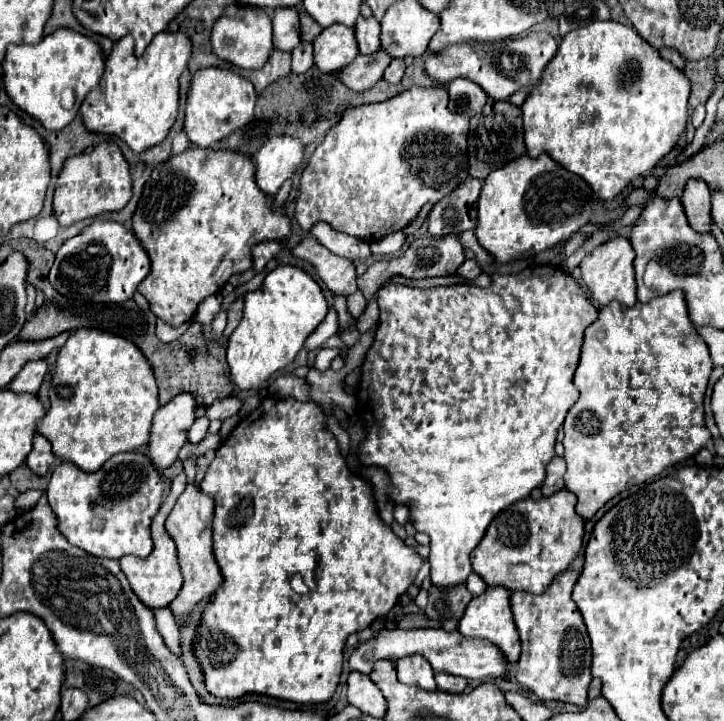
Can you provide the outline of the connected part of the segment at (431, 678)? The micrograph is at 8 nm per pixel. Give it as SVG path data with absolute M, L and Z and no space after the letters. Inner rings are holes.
M409 655L409 657L403 657L401 661L397 661L395 665L397 665L397 677L401 683L417 685L427 691L437 689L433 667L429 665L429 661L425 661L425 657Z

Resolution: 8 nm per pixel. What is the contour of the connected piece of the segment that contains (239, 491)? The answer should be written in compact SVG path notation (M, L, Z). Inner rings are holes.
M263 399L263 403L247 415L233 431L231 435L221 443L217 449L217 455L213 463L209 465L203 481L201 481L201 491L209 493L215 497L215 517L213 517L213 555L215 561L223 573L223 583L221 587L213 593L211 603L205 607L199 627L195 633L195 643L193 643L193 653L197 657L197 663L201 667L203 679L205 679L205 689L219 697L219 699L239 699L243 695L267 695L283 701L293 701L299 705L311 705L311 703L327 703L335 695L335 689L339 685L339 677L343 671L343 647L345 641L351 633L357 633L361 629L367 629L377 617L387 615L399 597L407 591L407 587L413 583L417 571L423 565L423 559L415 553L413 547L407 547L393 531L389 525L385 525L377 513L371 487L363 479L351 475L347 469L337 441L329 431L323 429L325 415L323 411L313 403L313 401L297 401L297 399ZM299 573L309 585L309 591L305 595L299 595L291 589L289 581L291 577Z

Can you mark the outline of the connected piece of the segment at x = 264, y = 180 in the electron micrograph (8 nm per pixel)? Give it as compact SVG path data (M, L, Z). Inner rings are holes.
M273 137L255 155L255 181L261 191L275 195L283 181L293 177L303 159L303 147L297 137Z

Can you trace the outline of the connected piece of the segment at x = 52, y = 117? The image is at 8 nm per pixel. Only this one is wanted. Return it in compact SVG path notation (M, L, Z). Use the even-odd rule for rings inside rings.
M57 29L37 45L9 45L3 59L3 87L21 111L27 111L45 129L61 131L73 121L87 93L99 83L103 69L105 59L97 43L77 31Z

